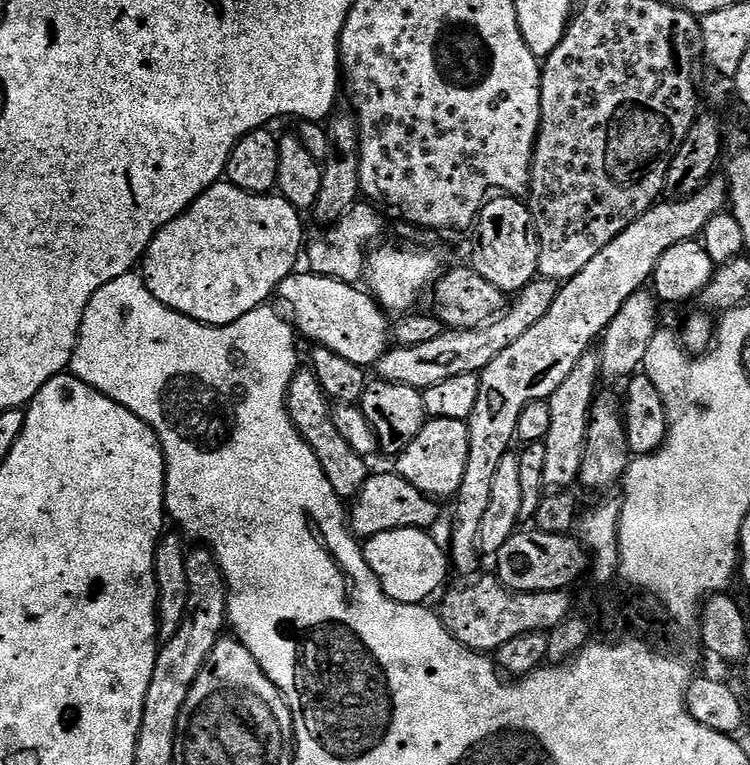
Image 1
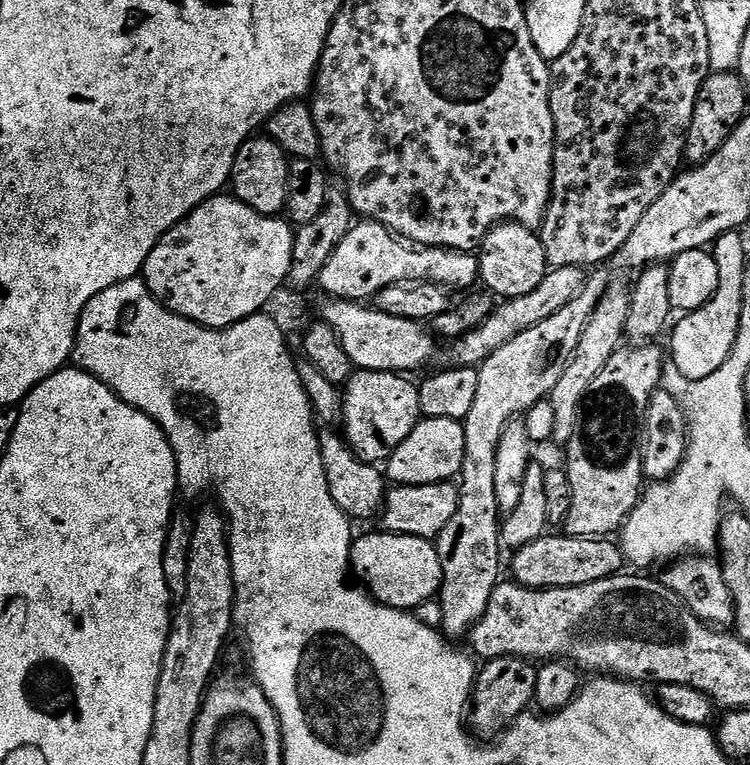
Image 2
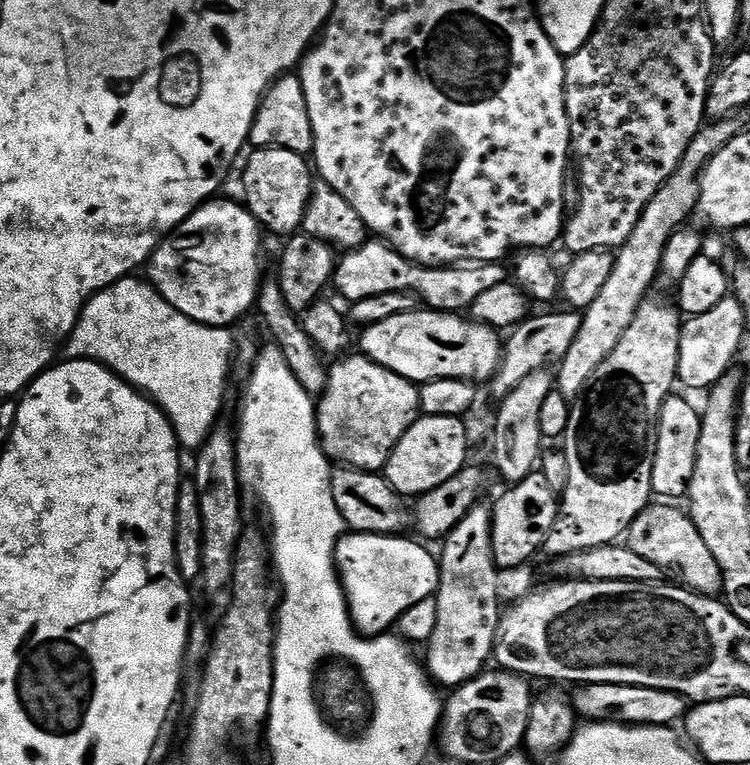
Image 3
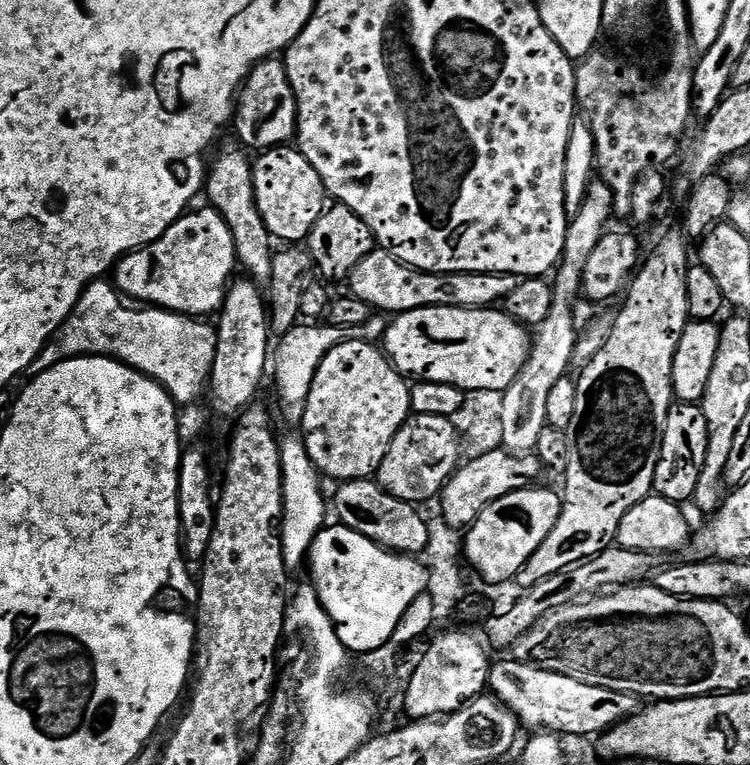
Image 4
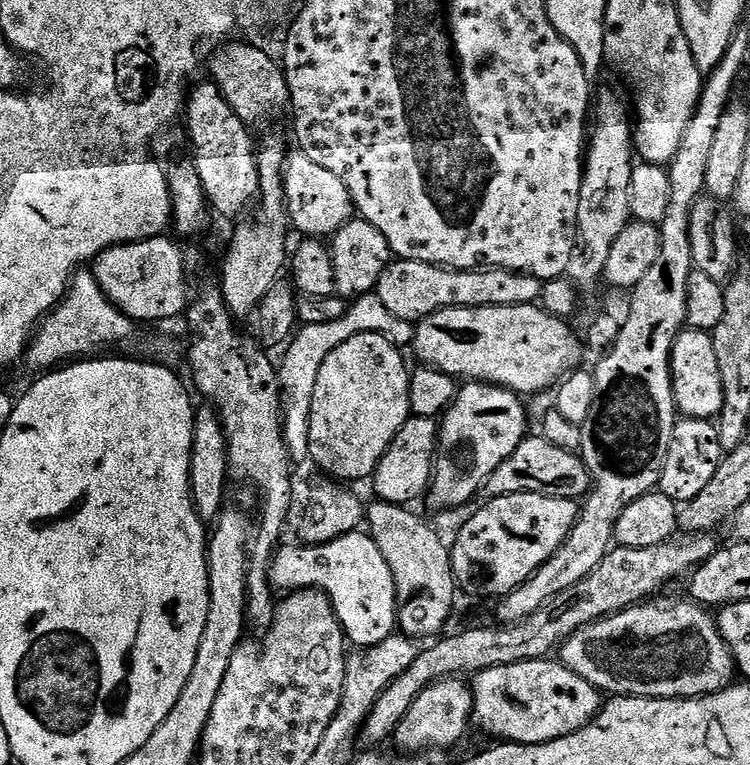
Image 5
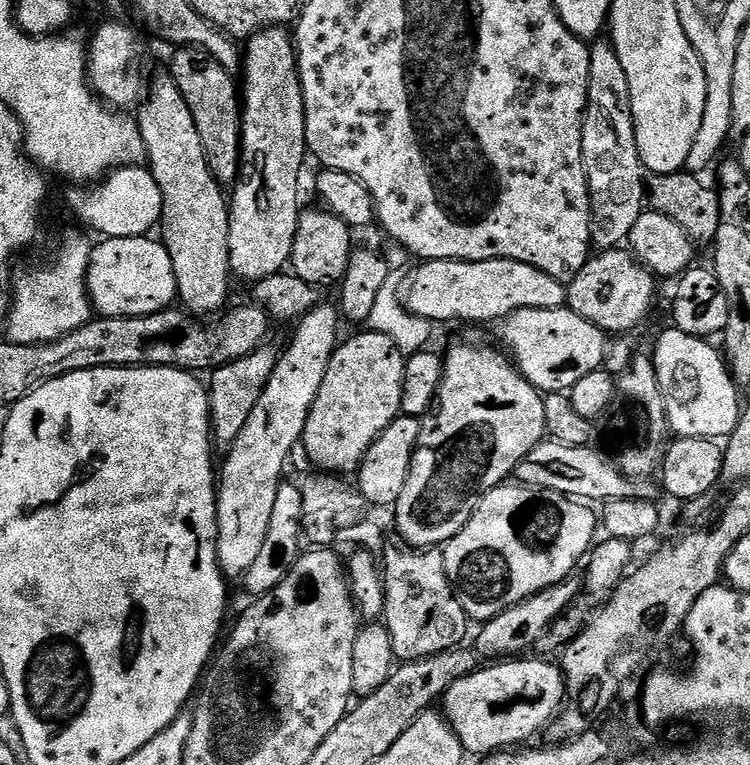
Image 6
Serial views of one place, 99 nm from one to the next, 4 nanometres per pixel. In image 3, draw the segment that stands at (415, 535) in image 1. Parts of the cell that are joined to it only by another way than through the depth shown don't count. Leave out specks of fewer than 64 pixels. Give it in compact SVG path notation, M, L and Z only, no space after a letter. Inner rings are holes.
M349 531L336 543L336 575L344 588L356 631L365 636L387 633L406 610L436 595L436 587L440 585L437 557L432 556L419 539L407 540L406 537Z

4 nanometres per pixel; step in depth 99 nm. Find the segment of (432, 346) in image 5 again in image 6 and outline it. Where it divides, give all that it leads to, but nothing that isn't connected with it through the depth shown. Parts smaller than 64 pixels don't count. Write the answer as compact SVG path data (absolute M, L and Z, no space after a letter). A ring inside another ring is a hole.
M570 307L523 308L499 321L500 340L520 373L541 394L560 394L571 390L578 378L601 371L610 345L603 328L582 318Z

